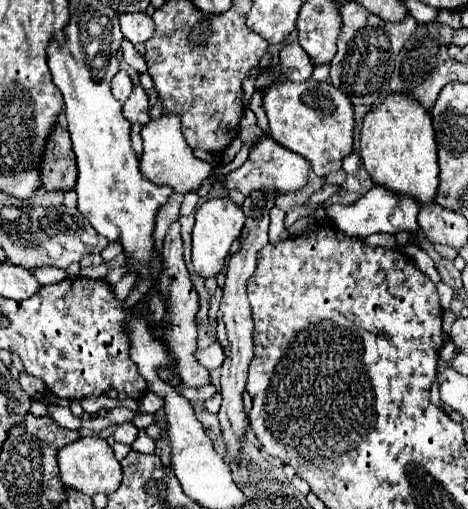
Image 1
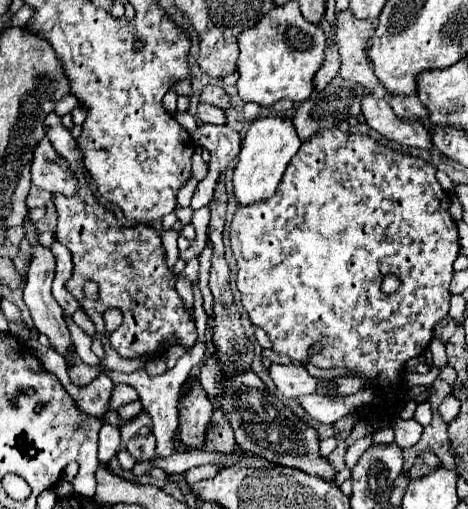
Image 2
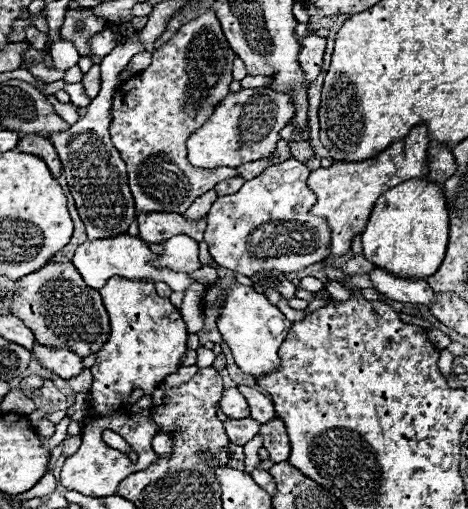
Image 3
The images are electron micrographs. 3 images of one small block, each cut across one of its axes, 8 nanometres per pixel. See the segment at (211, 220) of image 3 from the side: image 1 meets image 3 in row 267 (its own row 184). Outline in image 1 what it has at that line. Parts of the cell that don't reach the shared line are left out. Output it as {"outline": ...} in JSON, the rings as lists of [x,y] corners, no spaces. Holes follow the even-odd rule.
{"outline":[[[264,134],[252,144],[248,160],[238,170],[224,176],[224,188],[226,190],[236,188],[244,196],[250,196],[254,190],[274,188],[274,192],[280,196],[280,194],[290,194],[290,192],[302,190],[308,184],[308,172],[310,172],[310,166],[308,166],[306,158],[302,158],[300,154],[294,154],[292,150],[284,148],[270,134]]]}

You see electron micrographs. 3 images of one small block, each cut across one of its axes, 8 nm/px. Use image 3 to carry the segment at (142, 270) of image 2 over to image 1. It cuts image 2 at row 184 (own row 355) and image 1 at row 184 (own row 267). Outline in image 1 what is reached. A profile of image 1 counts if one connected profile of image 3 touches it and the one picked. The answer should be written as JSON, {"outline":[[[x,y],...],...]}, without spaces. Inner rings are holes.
{"outline":[[[56,126],[48,138],[48,154],[44,154],[42,178],[46,190],[72,190],[76,182],[76,160],[68,132]]]}

